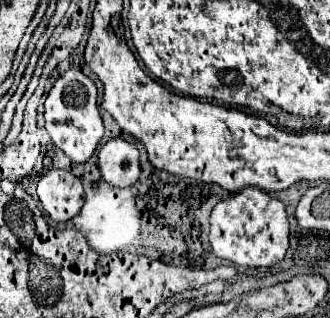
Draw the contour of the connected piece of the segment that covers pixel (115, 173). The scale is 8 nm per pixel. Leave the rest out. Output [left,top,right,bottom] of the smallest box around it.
[98,137,140,185]

